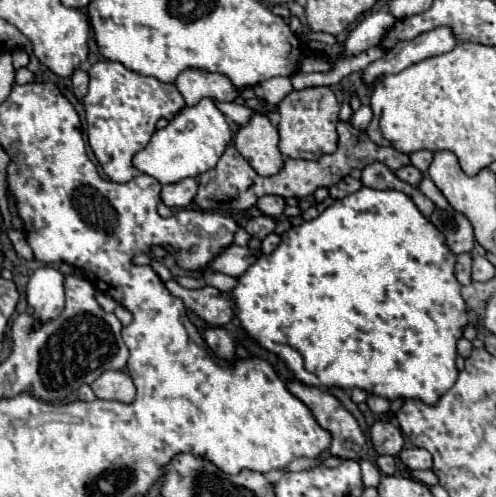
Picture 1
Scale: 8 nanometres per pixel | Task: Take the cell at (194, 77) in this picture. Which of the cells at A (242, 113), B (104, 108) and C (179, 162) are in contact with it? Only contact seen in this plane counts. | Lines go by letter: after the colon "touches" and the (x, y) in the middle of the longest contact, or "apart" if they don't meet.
A: touches (224, 101)
B: touches (180, 93)
C: touches (200, 100)

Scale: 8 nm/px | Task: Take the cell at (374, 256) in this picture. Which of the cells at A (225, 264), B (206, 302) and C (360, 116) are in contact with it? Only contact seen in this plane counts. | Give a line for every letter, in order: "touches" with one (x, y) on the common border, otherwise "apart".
A: touches (248, 267)
B: touches (232, 304)
C: apart

